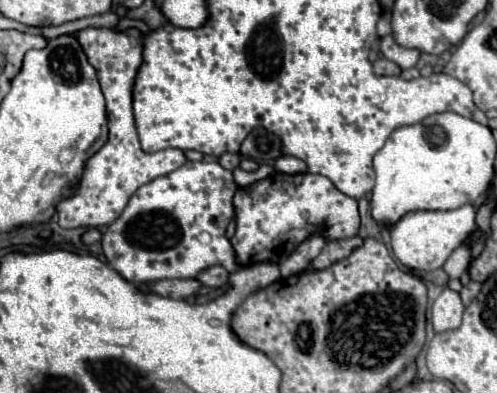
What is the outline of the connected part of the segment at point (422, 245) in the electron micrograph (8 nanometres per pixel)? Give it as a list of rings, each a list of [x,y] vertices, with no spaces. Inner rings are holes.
[[[471,203],[451,211],[413,211],[403,215],[397,223],[387,225],[391,235],[393,255],[411,269],[435,271],[443,267],[447,257],[469,237],[475,229],[475,207]]]

